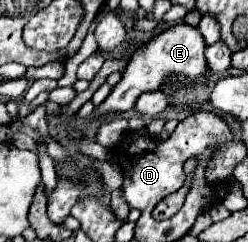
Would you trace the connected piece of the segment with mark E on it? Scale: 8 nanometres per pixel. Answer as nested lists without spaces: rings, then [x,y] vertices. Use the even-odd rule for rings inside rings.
[[[175,23],[163,33],[155,35],[147,43],[143,43],[135,55],[131,57],[121,81],[113,87],[111,95],[99,105],[95,115],[103,115],[107,111],[129,111],[141,93],[157,91],[169,77],[173,75],[185,75],[185,77],[199,77],[205,75],[205,41],[197,27],[191,27],[187,23]]]

